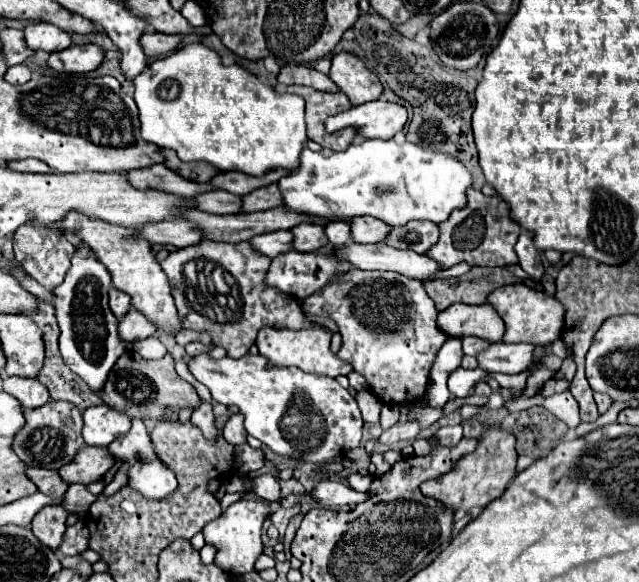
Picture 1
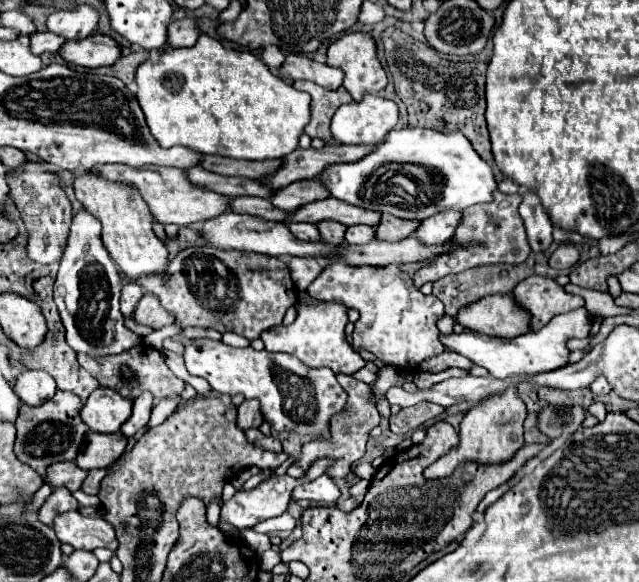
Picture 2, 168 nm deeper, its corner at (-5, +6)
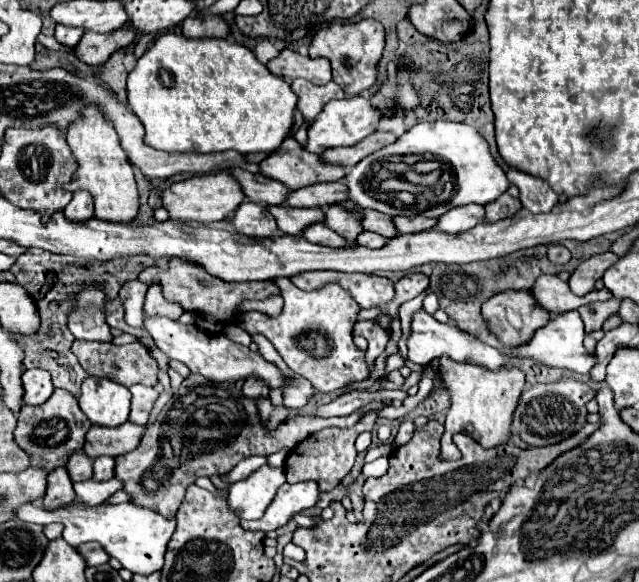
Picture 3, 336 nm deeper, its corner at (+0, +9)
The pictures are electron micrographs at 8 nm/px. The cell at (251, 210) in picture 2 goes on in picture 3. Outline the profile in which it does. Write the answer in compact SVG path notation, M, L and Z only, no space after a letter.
M287 204L283 206L269 206L271 216L275 218L279 230L285 234L301 234L307 226L323 222L325 212L321 208L291 208Z

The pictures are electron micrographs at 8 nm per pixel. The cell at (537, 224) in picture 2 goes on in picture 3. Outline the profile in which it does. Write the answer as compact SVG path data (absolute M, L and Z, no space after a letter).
M509 168L507 178L519 188L519 200L529 212L549 212L559 202L559 196L541 178L535 178L517 168Z

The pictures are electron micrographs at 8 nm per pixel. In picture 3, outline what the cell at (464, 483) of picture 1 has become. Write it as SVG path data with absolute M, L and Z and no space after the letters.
M449 356L439 358L439 374L445 390L451 398L451 408L445 420L445 434L441 438L441 458L455 460L459 456L457 446L453 444L453 434L461 432L473 436L483 448L495 448L505 444L511 436L511 416L517 408L517 400L525 386L525 372L519 368L499 368L487 370L469 362L455 362Z

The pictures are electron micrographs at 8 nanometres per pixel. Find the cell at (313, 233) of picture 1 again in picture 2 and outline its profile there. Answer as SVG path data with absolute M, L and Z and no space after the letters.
M320 221L316 225L318 225L320 237L324 241L328 241L328 243L342 243L344 241L346 227L342 223L336 223L336 221Z

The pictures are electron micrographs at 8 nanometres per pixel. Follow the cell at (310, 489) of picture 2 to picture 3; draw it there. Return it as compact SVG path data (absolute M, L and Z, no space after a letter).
M307 482L307 484L283 484L277 490L269 508L265 510L263 518L241 520L241 524L247 530L263 530L263 532L277 530L277 528L285 526L295 514L315 506L317 498L319 498L319 490L311 482Z

